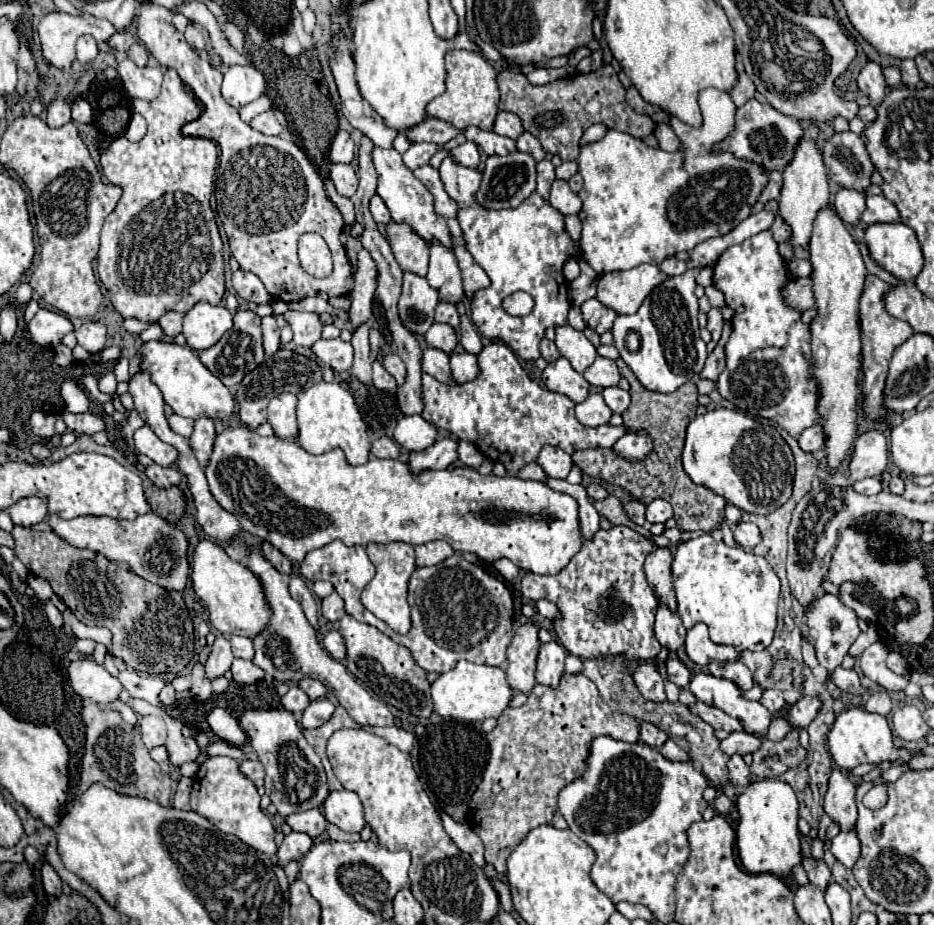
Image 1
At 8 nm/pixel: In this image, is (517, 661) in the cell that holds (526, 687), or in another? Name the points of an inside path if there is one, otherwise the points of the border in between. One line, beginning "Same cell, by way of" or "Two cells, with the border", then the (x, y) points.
Same cell, by way of (520, 674)

